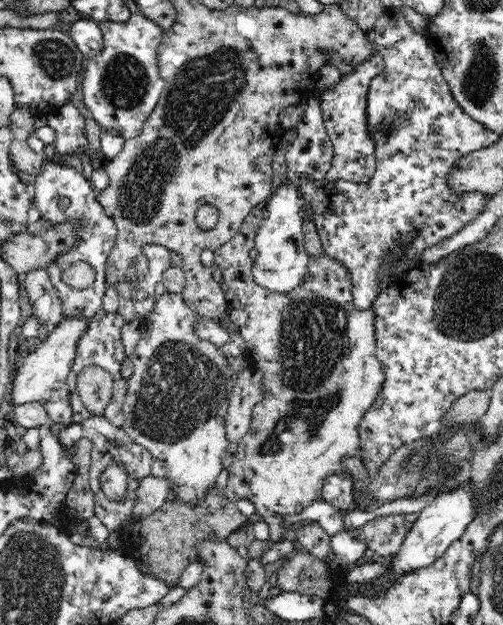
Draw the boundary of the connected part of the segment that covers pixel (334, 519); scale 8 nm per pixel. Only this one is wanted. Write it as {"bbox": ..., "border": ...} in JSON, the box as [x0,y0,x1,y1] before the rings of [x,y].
{"bbox":[284,499,345,537],"border":[[[319,499],[303,508],[298,514],[284,516],[284,523],[290,526],[302,520],[310,520],[317,522],[330,537],[334,537],[344,531],[344,513],[345,511],[338,507]]]}

